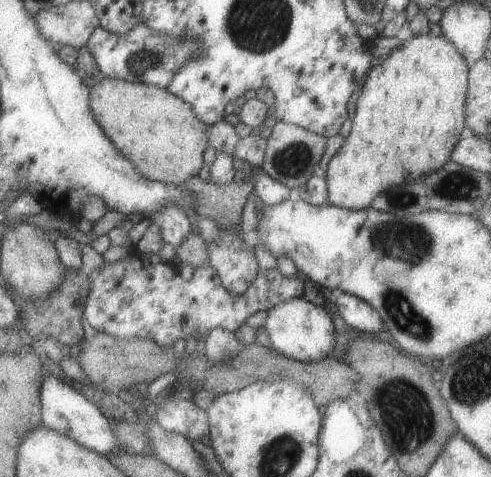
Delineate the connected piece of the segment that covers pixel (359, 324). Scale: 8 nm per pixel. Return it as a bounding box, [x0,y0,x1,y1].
[330,291,383,333]

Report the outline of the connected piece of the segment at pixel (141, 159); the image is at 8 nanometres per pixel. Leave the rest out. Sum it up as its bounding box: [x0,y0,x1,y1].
[90,77,208,184]

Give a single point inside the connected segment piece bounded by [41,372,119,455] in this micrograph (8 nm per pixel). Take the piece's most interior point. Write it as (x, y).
(65, 409)

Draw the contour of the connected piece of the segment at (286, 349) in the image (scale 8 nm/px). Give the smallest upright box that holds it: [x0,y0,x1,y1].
[263,297,335,362]

